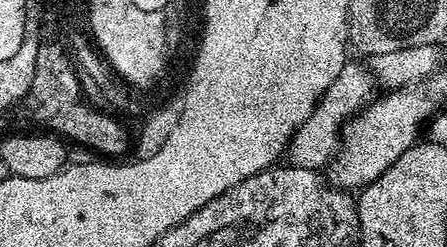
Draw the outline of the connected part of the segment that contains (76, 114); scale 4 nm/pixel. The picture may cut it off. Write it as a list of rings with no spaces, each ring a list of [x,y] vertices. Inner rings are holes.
[[[50,45],[50,49],[42,49],[42,53],[36,51],[36,71],[34,82],[28,91],[28,95],[21,101],[20,109],[26,112],[30,121],[35,121],[37,128],[49,131],[75,146],[93,149],[96,154],[106,159],[118,159],[126,148],[131,148],[132,141],[126,138],[126,129],[114,117],[93,109],[82,98],[84,86],[75,77],[71,77],[69,66],[72,61],[62,61],[62,53]]]

